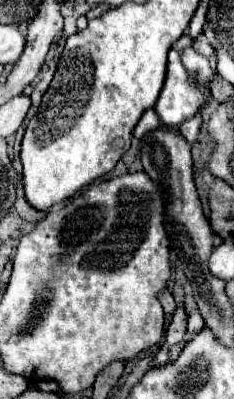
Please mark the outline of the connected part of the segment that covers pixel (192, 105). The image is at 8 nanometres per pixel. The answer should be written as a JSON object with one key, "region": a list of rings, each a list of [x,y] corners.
{"region":[[[172,48],[168,54],[166,82],[154,106],[162,124],[166,128],[178,128],[180,122],[202,110],[206,98],[208,92],[190,80],[186,68],[180,62],[180,54]]]}

